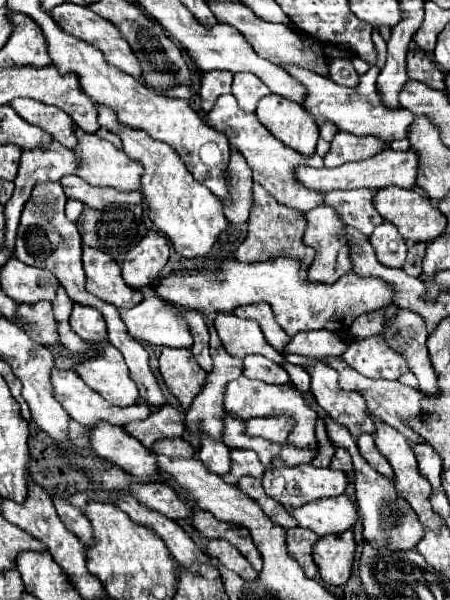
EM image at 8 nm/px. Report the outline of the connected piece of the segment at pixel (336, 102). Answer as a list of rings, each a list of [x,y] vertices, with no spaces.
[[[282,64],[282,68],[304,86],[306,96],[304,96],[304,104],[302,106],[314,118],[322,116],[322,118],[330,120],[332,124],[336,124],[336,128],[340,132],[348,132],[348,134],[354,134],[354,136],[368,136],[368,134],[372,134],[376,138],[382,138],[384,142],[406,138],[406,132],[408,132],[414,116],[408,110],[392,112],[392,110],[386,110],[382,106],[382,100],[378,98],[376,88],[374,88],[374,82],[376,82],[376,78],[380,74],[378,66],[372,66],[364,76],[360,76],[362,80],[360,80],[360,84],[356,88],[340,86],[340,84],[332,82],[326,76],[314,74],[310,70],[302,70],[300,66],[294,66],[294,64]]]

